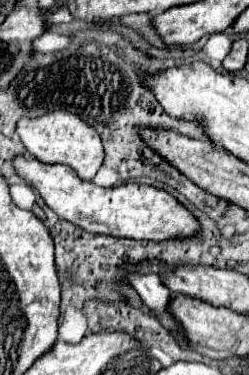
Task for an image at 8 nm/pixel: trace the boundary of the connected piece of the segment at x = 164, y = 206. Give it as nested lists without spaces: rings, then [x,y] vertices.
[[[17,157],[17,173],[33,185],[43,197],[45,205],[51,207],[61,219],[83,227],[89,233],[127,237],[137,241],[165,241],[165,239],[189,239],[199,235],[201,225],[173,195],[153,185],[125,183],[117,187],[99,187],[91,181],[79,179],[79,175],[65,165],[45,165],[37,159]]]

